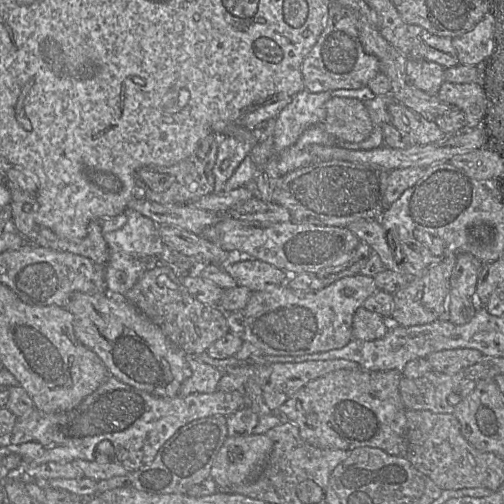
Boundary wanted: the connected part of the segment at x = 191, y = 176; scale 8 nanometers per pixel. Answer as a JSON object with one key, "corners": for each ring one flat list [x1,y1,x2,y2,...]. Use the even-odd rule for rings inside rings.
{"corners":[[208,135,191,156,173,166,148,165,139,168,136,172,136,182,141,196,160,204,191,204,213,193,215,186,213,167,220,142,224,137,227,136]]}

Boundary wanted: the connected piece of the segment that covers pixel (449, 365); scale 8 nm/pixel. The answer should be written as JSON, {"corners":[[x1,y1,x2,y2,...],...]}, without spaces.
{"corners":[[458,348,434,352,426,359,434,372,453,375,460,370,477,363,482,353,477,349]]}

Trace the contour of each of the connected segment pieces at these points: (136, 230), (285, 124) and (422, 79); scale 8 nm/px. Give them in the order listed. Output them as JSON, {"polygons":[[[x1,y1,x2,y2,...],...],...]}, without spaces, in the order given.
{"polygons":[[[137,211,126,212,101,220,104,239,108,245,109,259,105,280,108,292,125,295,150,267,159,265,159,258,167,250,159,235,159,225]],[[303,89,276,117,273,132,275,157,295,144,310,127,323,123,326,102,332,98,330,91,311,92]],[[408,59,406,74,410,82,428,94,437,95,444,82,445,68,425,59]]]}

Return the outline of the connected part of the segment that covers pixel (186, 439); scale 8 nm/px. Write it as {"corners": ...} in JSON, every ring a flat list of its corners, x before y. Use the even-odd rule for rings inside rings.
{"corners":[[213,415,184,425,159,449,152,463,126,475,98,481,98,493,122,487,149,493,187,493,192,486,210,477,212,464,228,437,226,417]]}

